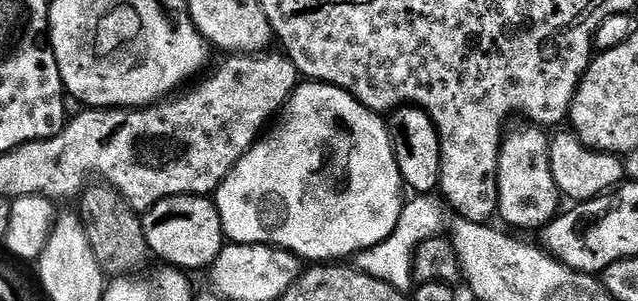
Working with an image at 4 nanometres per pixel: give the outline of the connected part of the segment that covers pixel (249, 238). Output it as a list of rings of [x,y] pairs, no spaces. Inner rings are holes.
[[[303,81],[295,88],[295,92],[288,99],[286,107],[283,108],[274,126],[260,138],[259,142],[247,150],[246,155],[241,157],[241,161],[237,161],[237,165],[225,177],[225,181],[219,186],[218,191],[214,192],[213,202],[223,222],[224,236],[231,243],[270,243],[272,247],[284,247],[286,251],[298,255],[303,261],[339,261],[342,260],[339,259],[342,255],[354,257],[361,251],[369,250],[373,245],[385,241],[385,237],[389,237],[389,233],[395,231],[403,212],[405,202],[403,191],[405,192],[405,184],[403,178],[399,176],[395,154],[391,148],[391,138],[384,120],[376,112],[356,101],[347,91],[342,91],[340,87],[331,87],[327,83]],[[371,135],[375,135],[375,147],[370,143]],[[374,159],[375,184],[367,187],[367,178],[371,175],[371,162]]]

